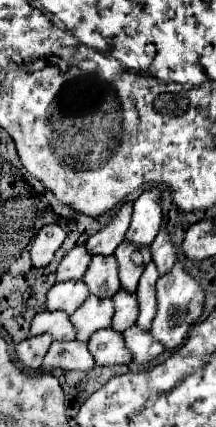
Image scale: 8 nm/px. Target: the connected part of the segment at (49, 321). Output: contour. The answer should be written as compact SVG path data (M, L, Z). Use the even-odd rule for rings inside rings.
M42 310L34 320L30 328L30 336L38 336L50 332L56 340L74 340L76 328L70 322L70 316L66 312L46 312Z

